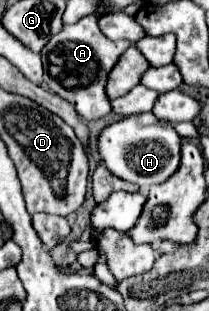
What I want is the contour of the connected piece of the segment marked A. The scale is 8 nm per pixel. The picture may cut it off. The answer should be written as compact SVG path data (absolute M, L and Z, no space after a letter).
M85 16L75 24L63 26L63 30L57 36L53 36L53 40L49 40L49 44L45 44L45 48L41 50L41 58L45 64L43 82L51 92L71 102L83 120L99 120L111 112L109 100L105 96L107 72L111 72L117 58L129 46L129 40L107 42L107 38L97 28L97 20L89 20Z

